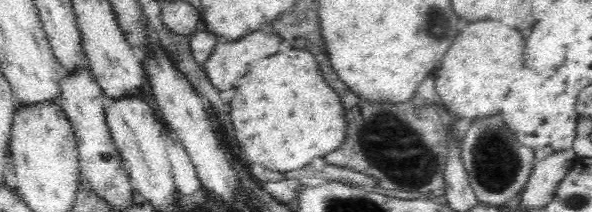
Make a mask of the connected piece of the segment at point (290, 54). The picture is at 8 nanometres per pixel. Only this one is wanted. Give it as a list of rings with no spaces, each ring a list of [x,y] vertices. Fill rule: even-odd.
[[[296,48],[252,66],[236,86],[230,114],[236,140],[246,158],[278,172],[302,168],[314,158],[340,148],[348,130],[340,96],[326,86],[316,58]]]

